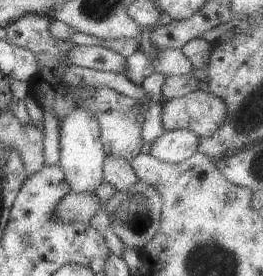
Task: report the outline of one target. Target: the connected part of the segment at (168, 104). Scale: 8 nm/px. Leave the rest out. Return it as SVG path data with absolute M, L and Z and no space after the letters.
M197 89L188 95L163 101L165 130L193 131L200 139L215 133L228 115L227 105L211 92Z

